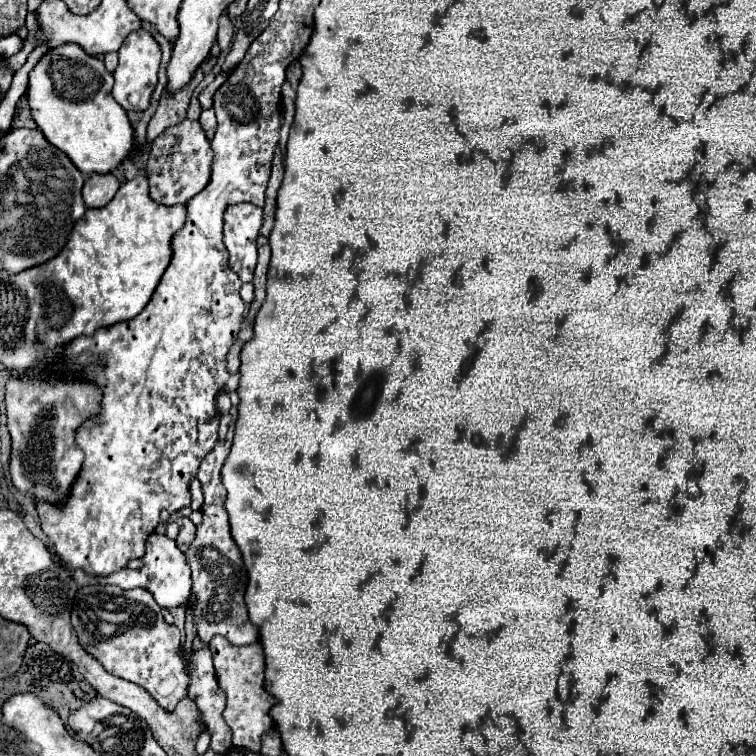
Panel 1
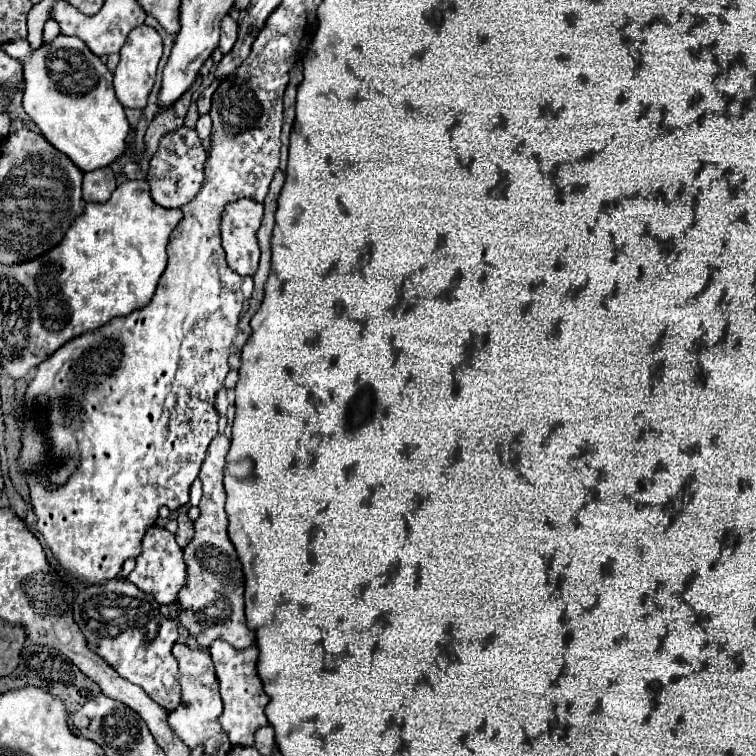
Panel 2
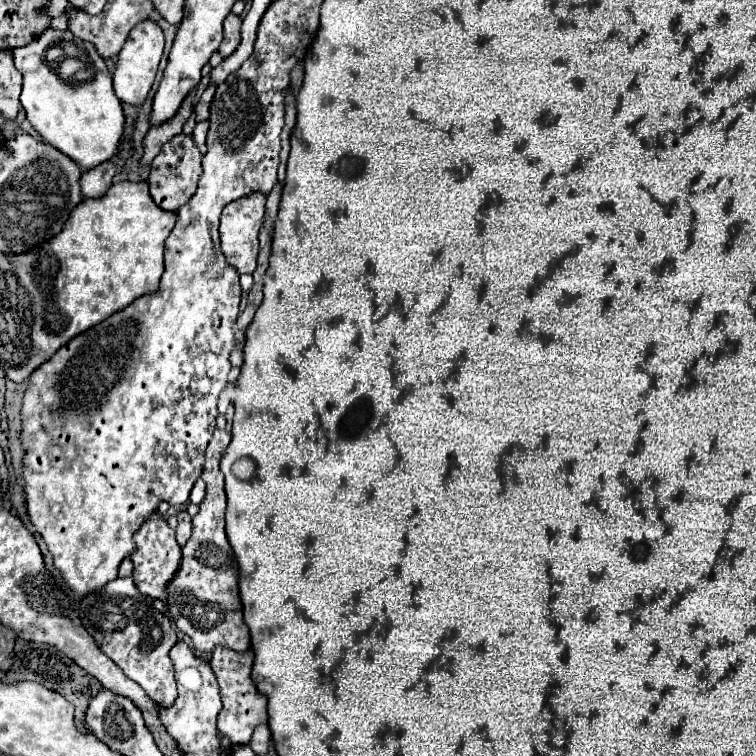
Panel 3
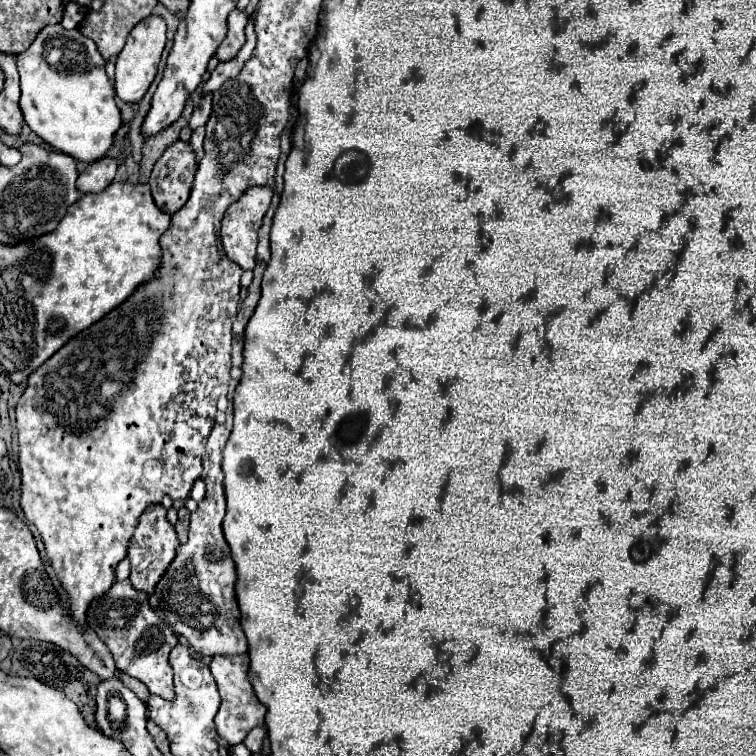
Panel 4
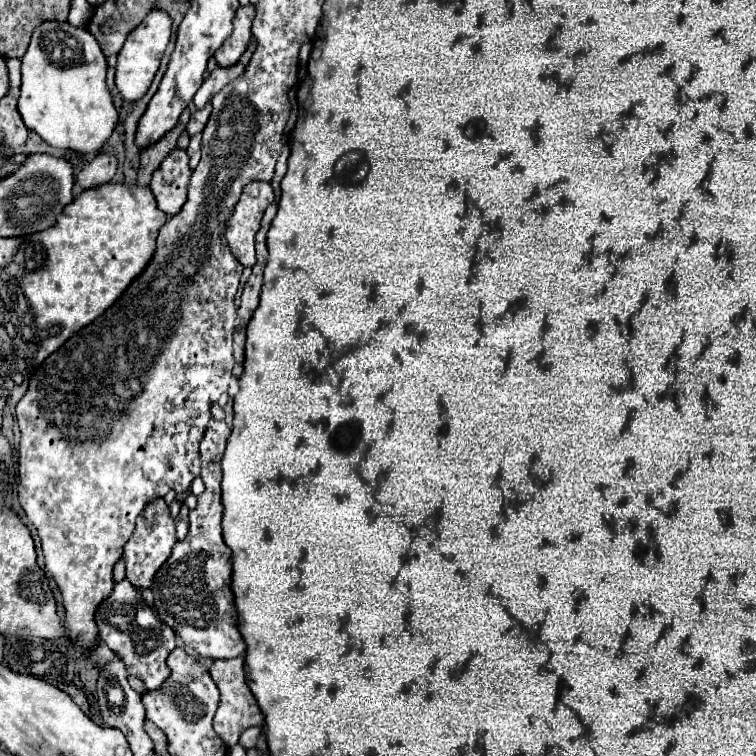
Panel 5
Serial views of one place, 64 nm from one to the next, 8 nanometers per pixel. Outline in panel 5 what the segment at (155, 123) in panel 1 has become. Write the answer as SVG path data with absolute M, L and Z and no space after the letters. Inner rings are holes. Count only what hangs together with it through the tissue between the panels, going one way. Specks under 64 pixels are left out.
M184 110L184 114L180 116L180 122L176 124L176 128L172 128L162 140L158 140L158 144L152 144L150 148L146 148L140 156L140 170L138 170L138 184L140 186L148 186L152 172L162 164L162 160L172 152L172 148L176 148L176 140L178 136L186 130L190 112Z

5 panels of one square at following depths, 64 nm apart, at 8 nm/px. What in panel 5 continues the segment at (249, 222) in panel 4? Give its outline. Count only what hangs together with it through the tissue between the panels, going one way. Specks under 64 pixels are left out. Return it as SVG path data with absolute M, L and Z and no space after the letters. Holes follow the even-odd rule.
M252 182L244 188L234 214L228 220L226 240L234 256L242 266L252 266L254 258L254 234L260 228L264 208L274 202L272 186L268 182Z

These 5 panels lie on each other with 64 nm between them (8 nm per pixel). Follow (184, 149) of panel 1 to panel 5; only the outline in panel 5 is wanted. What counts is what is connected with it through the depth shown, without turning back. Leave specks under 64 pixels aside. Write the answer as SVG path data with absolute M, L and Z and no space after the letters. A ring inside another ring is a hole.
M174 150L164 164L154 172L150 190L156 196L158 208L166 212L166 216L174 216L186 202L186 186L192 170L188 168L186 150Z

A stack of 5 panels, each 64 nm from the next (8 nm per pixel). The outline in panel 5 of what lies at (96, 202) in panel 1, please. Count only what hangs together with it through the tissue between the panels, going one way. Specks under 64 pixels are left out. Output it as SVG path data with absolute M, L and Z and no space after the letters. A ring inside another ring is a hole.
M96 154L78 174L78 184L82 188L92 188L104 182L110 182L116 174L116 158L110 154Z

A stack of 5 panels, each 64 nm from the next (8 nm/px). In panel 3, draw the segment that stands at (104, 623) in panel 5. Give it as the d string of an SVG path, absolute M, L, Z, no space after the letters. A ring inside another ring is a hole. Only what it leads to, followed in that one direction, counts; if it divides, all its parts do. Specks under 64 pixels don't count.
M116 578L96 594L86 596L78 606L78 616L102 652L106 652L130 680L138 682L156 704L174 704L178 692L168 652L178 640L176 632L172 622L154 610L152 598L138 592L132 578Z

